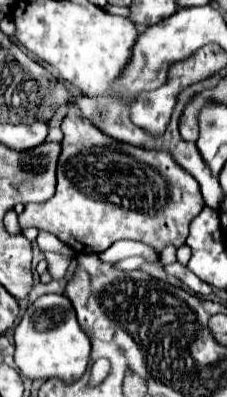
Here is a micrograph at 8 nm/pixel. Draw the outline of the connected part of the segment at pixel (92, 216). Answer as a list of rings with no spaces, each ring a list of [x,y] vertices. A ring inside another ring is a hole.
[[[70,106],[68,108],[68,114],[64,116],[62,120],[62,132],[64,132],[64,138],[62,138],[62,154],[60,154],[60,160],[58,160],[58,186],[56,186],[56,194],[52,196],[52,200],[48,202],[42,202],[42,204],[26,204],[24,206],[24,212],[20,214],[20,226],[22,228],[28,228],[28,226],[36,226],[36,228],[42,228],[42,230],[48,230],[52,234],[56,234],[64,244],[68,244],[74,254],[100,254],[104,252],[106,248],[110,248],[116,240],[140,240],[140,242],[146,242],[150,244],[156,252],[160,252],[166,244],[174,244],[176,248],[182,246],[186,242],[186,236],[188,236],[188,226],[190,226],[190,220],[200,214],[200,210],[204,208],[204,198],[200,194],[200,186],[198,182],[192,178],[192,174],[188,174],[182,166],[178,166],[178,162],[174,162],[174,158],[168,154],[168,150],[146,150],[146,148],[138,148],[138,146],[132,146],[132,144],[126,144],[126,142],[120,142],[120,140],[114,140],[114,138],[108,138],[102,130],[96,130],[96,126],[92,126],[92,122],[84,120],[84,116],[80,114],[80,110],[76,106]]]

